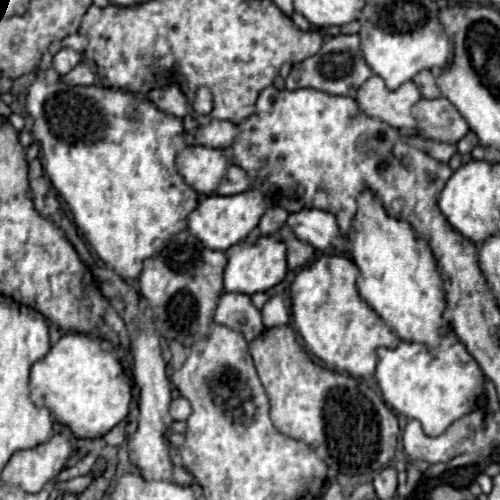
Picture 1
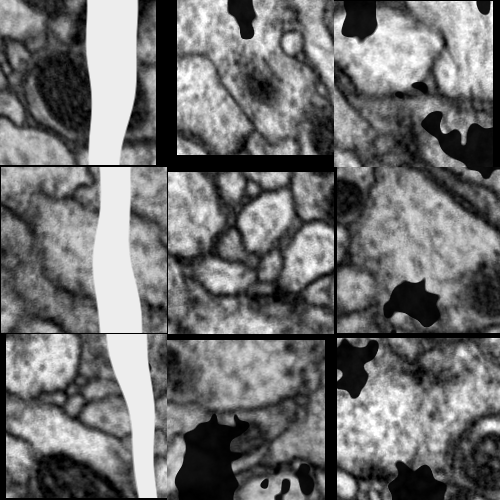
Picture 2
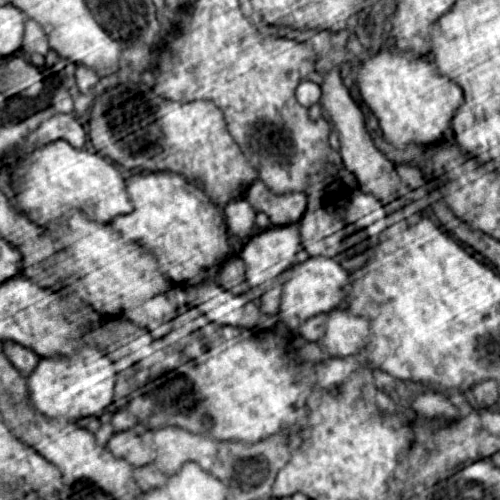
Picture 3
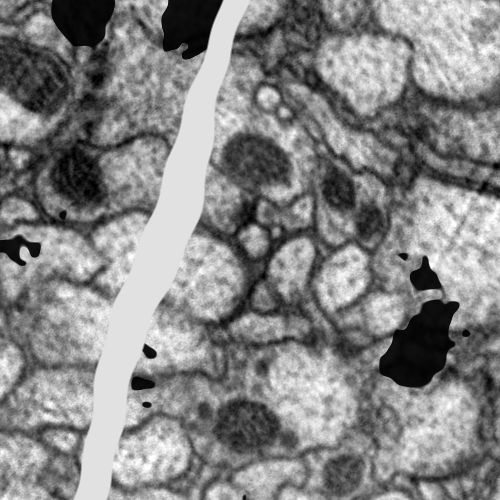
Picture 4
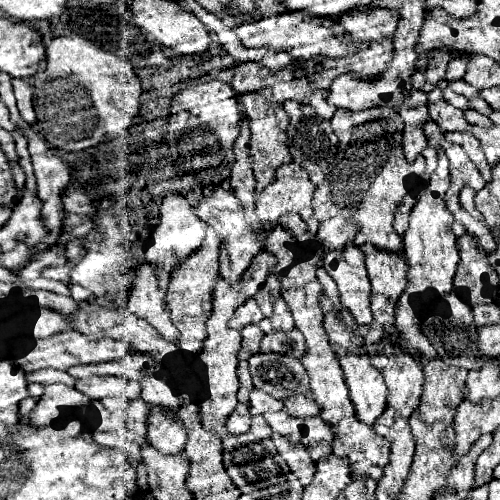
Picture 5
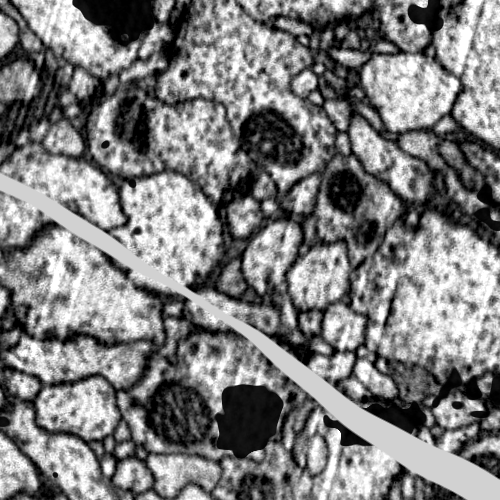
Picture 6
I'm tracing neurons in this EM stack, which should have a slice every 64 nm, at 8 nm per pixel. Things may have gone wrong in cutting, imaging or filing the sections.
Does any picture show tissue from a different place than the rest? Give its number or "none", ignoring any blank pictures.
5

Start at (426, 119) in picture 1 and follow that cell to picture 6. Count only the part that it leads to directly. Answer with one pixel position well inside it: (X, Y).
(133, 474)

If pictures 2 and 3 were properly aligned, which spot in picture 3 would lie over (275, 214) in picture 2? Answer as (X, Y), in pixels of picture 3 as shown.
(282, 248)

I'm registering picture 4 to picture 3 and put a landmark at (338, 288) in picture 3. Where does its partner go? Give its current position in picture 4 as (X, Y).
(368, 268)

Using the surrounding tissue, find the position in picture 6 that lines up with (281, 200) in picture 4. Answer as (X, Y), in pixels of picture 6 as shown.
(283, 178)

